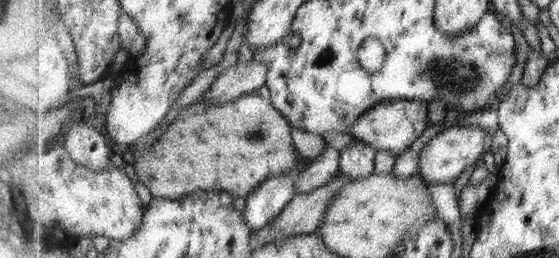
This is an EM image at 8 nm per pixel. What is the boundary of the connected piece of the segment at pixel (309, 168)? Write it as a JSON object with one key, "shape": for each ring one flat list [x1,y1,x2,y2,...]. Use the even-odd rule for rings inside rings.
{"shape":[[328,145,317,159,305,162,301,173,294,181,296,193,310,193,333,181,340,173,340,151]]}

